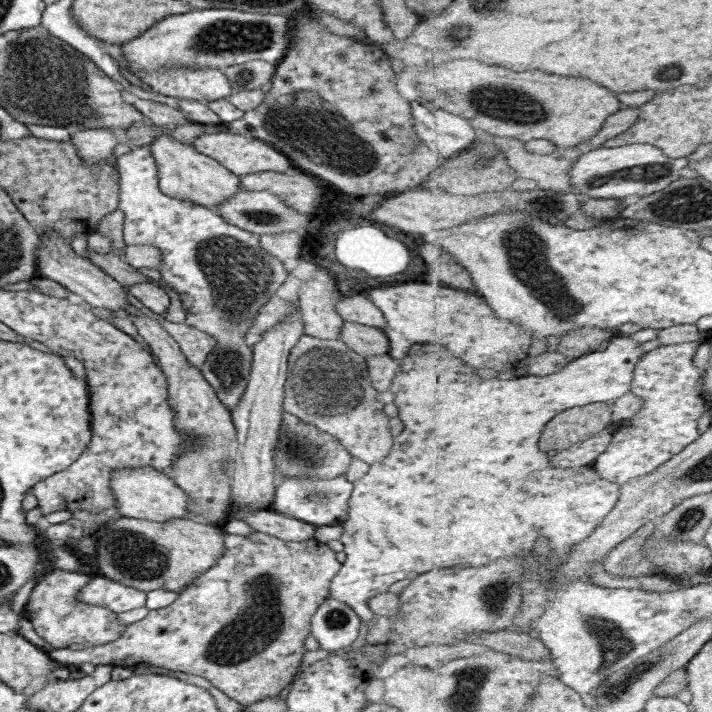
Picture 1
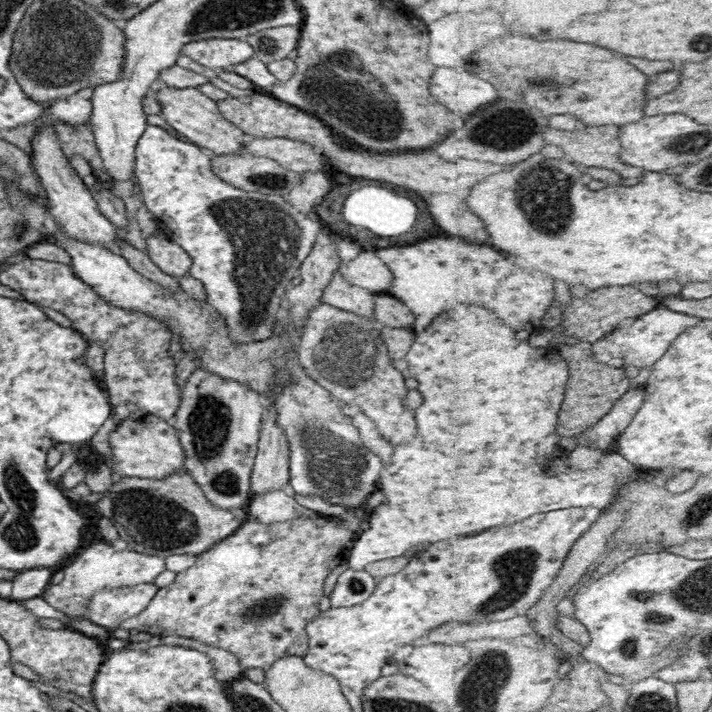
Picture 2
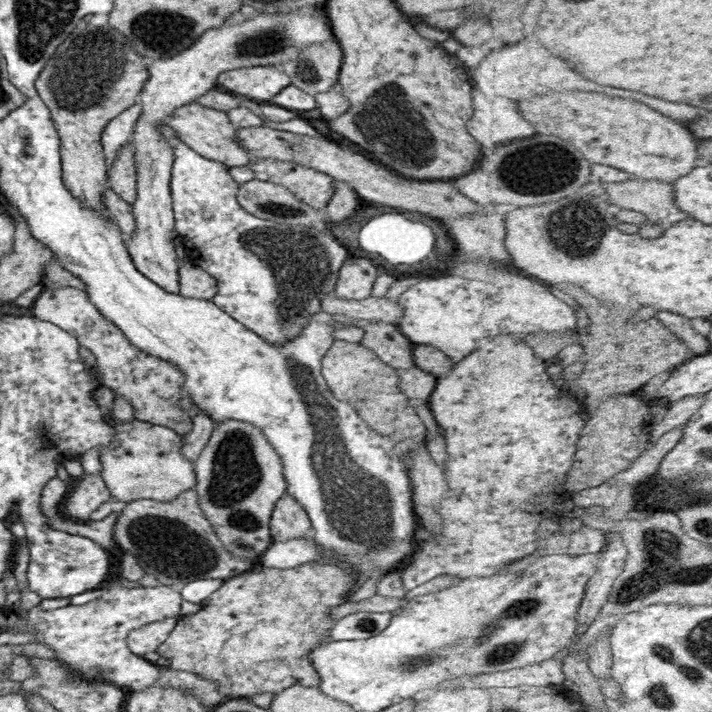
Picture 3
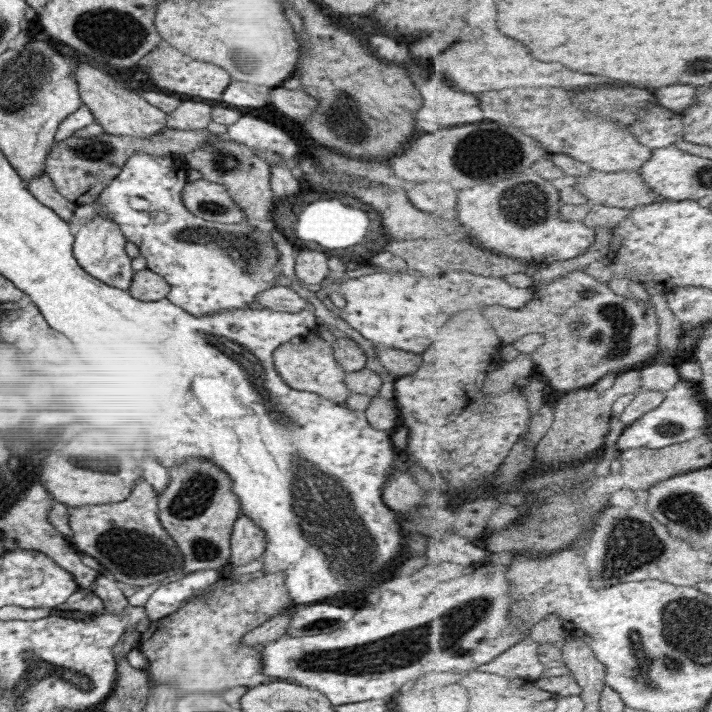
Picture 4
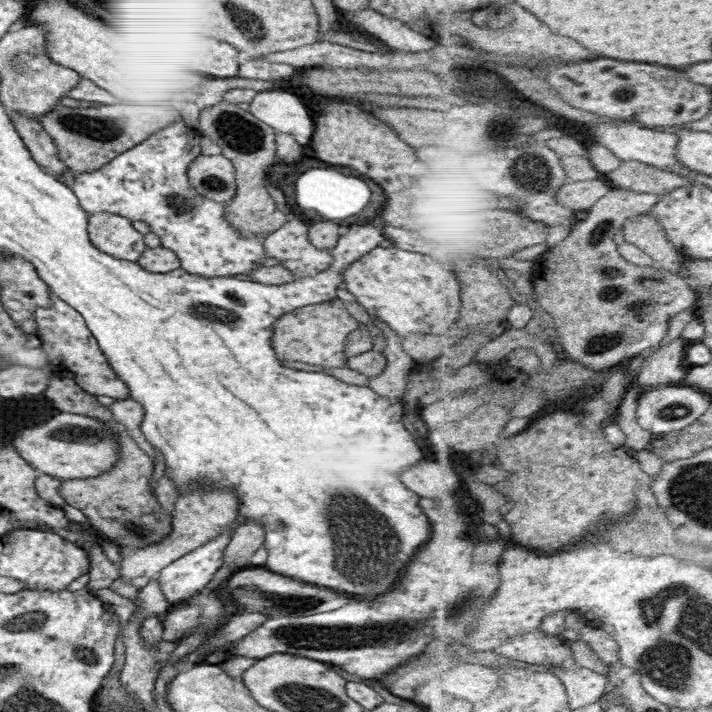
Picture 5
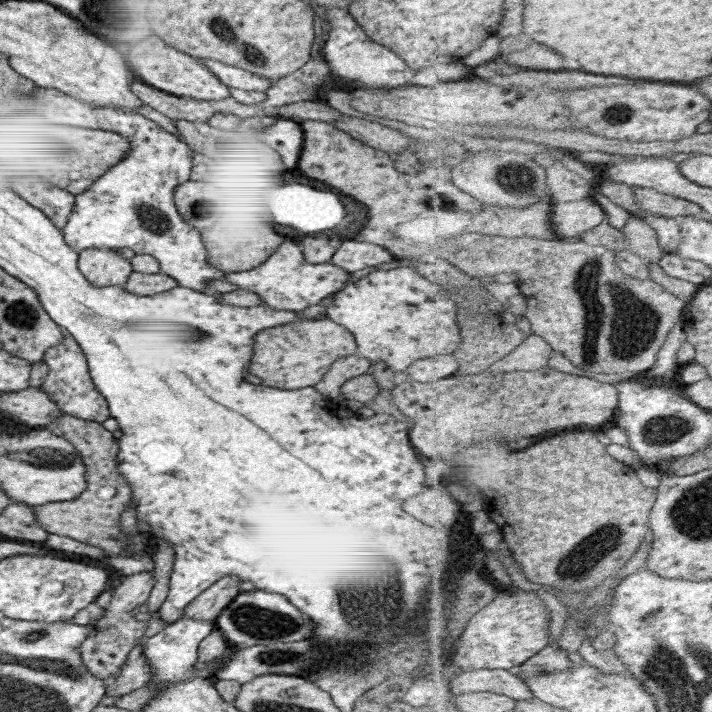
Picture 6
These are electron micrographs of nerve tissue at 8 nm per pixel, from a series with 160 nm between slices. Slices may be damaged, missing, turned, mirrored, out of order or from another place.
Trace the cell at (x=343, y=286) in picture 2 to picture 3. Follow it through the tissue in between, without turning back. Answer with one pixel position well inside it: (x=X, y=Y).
(x=392, y=347)

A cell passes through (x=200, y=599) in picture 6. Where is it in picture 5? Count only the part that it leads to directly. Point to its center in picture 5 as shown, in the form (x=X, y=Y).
(x=248, y=538)

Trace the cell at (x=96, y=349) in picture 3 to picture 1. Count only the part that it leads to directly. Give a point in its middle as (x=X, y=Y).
(x=131, y=426)

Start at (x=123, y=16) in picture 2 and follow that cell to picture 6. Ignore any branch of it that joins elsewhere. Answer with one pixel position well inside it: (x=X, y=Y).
(x=116, y=13)

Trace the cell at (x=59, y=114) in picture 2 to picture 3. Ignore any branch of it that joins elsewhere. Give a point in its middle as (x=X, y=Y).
(x=113, y=137)

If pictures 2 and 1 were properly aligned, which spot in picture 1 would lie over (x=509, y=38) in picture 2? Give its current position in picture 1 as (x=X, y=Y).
(x=487, y=69)

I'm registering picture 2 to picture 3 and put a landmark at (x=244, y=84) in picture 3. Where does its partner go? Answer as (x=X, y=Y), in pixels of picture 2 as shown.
(x=208, y=53)

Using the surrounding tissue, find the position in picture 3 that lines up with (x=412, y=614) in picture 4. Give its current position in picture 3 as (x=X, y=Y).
(x=445, y=622)

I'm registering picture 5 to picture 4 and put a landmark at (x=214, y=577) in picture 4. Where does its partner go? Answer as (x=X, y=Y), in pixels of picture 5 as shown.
(x=221, y=553)

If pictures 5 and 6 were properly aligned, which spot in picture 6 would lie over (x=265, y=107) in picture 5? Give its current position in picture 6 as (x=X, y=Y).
(x=254, y=130)

